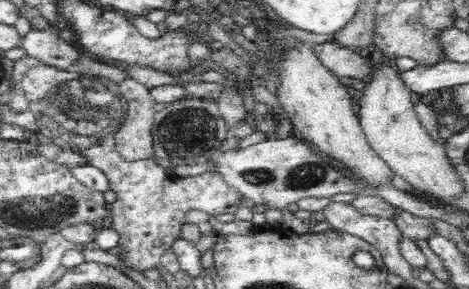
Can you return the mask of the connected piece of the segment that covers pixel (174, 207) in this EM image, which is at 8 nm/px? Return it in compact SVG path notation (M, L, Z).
M37 65L29 68L21 80L29 110L40 120L46 133L51 134L52 143L63 149L72 148L85 157L88 165L99 168L110 181L110 190L117 193L117 199L111 204L110 215L113 228L119 233L119 246L124 248L118 257L139 272L159 266L163 253L169 250L172 242L181 235L181 227L185 224L186 213L191 210L203 211L216 217L222 214L235 214L240 208L242 195L234 190L225 180L214 172L203 172L199 176L180 178L170 176L163 166L159 166L153 158L139 161L124 160L116 150L114 133L125 120L124 111L128 109L127 100L121 98L118 83L111 81L96 84L87 82L73 70L61 70L49 65Z

